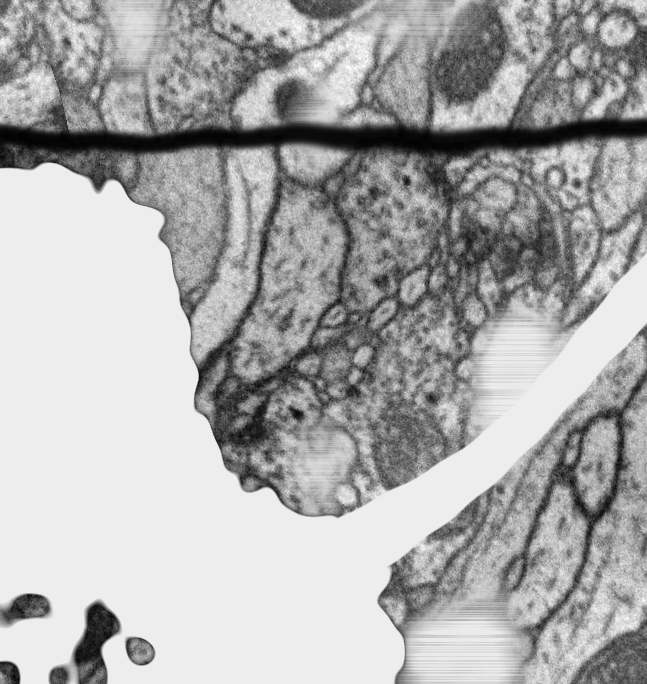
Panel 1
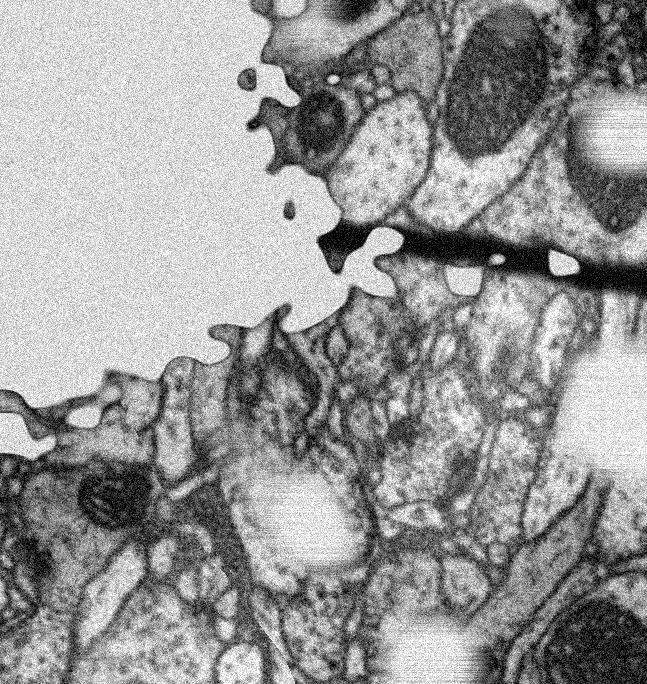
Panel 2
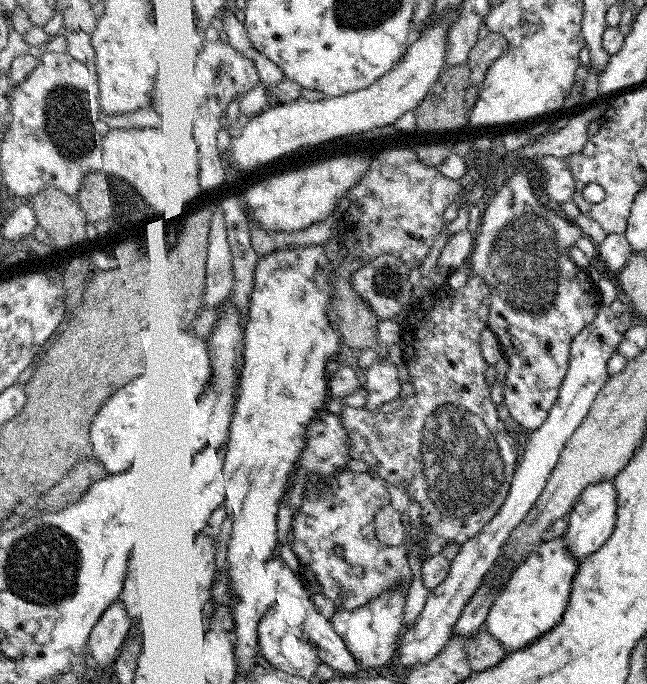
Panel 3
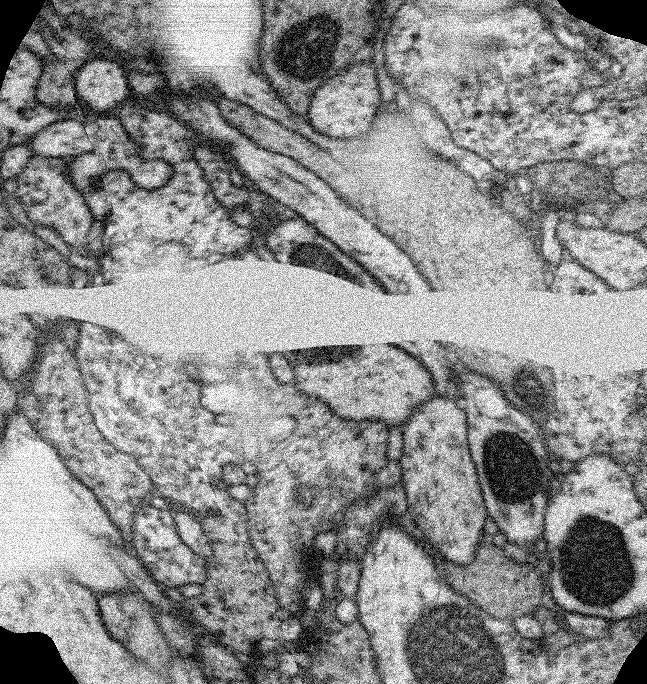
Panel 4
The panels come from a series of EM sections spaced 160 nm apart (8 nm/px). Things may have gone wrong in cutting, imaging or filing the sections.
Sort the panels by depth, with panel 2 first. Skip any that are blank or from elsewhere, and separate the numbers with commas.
2, 4, 1, 3

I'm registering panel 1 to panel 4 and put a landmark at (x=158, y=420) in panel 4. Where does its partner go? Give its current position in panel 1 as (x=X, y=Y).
(x=411, y=428)

